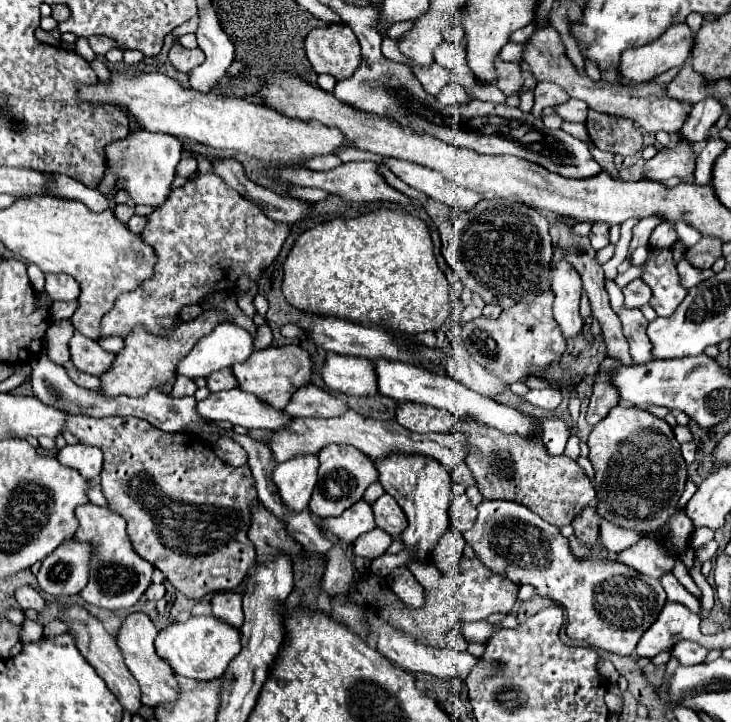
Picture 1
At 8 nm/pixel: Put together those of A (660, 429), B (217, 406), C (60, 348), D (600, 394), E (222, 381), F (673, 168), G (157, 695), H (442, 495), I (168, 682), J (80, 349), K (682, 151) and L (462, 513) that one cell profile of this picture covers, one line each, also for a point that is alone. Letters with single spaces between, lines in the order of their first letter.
A
B
C
D
E
F K
G I
H
J
L

